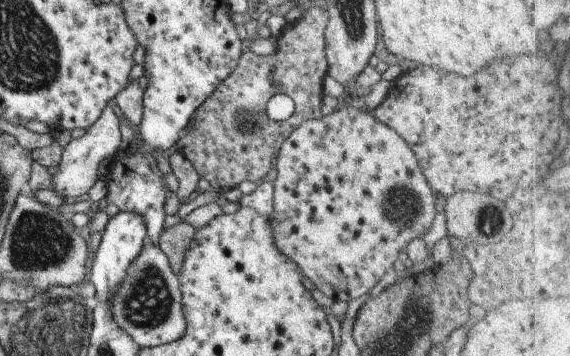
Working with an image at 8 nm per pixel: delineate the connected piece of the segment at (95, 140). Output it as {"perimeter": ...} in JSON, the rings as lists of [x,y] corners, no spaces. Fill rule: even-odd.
{"perimeter":[[[114,104],[106,105],[98,116],[98,119],[89,128],[85,129],[85,134],[82,135],[82,137],[70,140],[61,151],[61,158],[57,165],[59,171],[52,177],[53,191],[56,195],[60,195],[60,197],[78,197],[78,195],[83,195],[84,198],[84,193],[86,193],[89,187],[97,180],[96,169],[98,169],[100,161],[111,157],[112,153],[117,152],[118,145],[120,145],[120,132],[118,132],[120,123],[118,123],[118,121],[120,121],[121,118],[116,116],[112,108],[113,106]]]}

